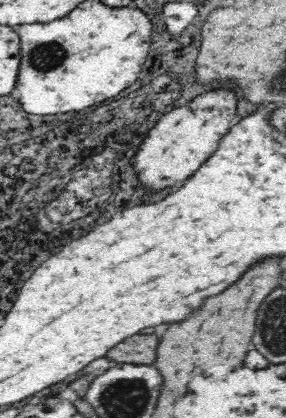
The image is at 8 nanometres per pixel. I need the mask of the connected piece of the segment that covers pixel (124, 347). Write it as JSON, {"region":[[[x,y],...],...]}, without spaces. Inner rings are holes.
{"region":[[[135,335],[125,339],[111,351],[107,351],[107,359],[117,363],[153,364],[159,339],[155,335]]]}

